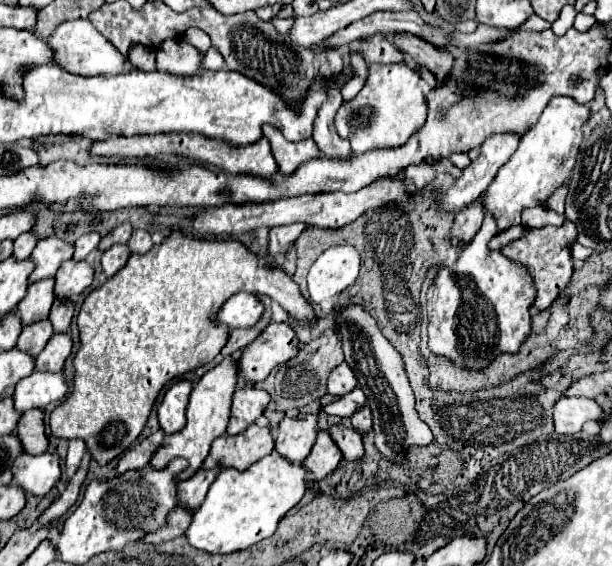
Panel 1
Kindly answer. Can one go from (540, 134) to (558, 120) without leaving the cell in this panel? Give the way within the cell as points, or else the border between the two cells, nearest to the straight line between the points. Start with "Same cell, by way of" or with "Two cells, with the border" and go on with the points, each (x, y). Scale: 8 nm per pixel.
Same cell, by way of (549, 127)

